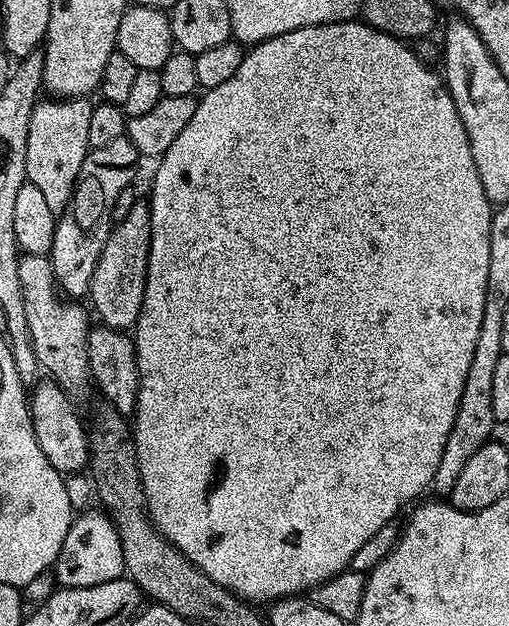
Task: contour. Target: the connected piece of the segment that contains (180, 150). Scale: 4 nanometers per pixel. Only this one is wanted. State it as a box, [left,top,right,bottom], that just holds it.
[132,21,492,601]

